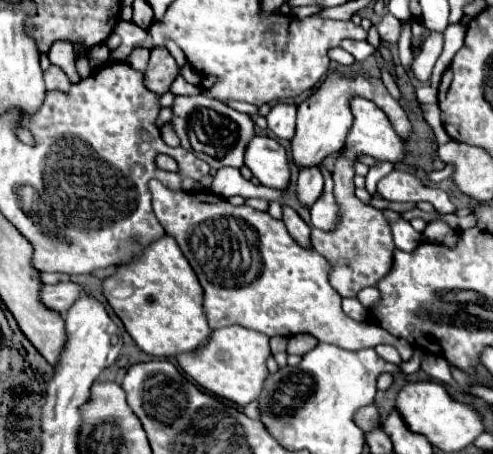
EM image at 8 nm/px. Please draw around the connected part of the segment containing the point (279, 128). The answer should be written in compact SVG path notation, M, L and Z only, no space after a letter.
M277 102L271 112L267 114L267 122L269 122L269 130L285 140L291 140L295 134L295 114L297 114L297 106L291 102Z

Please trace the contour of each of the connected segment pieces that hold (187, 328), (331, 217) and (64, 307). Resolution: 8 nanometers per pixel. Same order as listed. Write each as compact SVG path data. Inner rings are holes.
M163 236L157 244L149 246L145 256L121 266L115 276L103 282L103 292L129 336L151 356L171 358L193 352L211 336L203 310L203 288L171 236Z
M325 178L323 198L311 206L311 224L321 230L331 230L337 220L337 206L333 202L333 180Z
M61 282L53 286L43 286L41 298L47 308L55 308L57 312L65 314L83 292L83 286L77 282Z

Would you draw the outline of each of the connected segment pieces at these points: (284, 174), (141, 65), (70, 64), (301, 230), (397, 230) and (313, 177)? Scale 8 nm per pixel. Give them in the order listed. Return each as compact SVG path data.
M255 136L249 142L249 148L245 150L245 166L263 186L283 190L291 182L291 164L287 152L269 136Z
M135 48L135 50L129 54L127 62L129 62L133 68L137 68L137 70L143 72L143 70L147 68L147 64L149 64L149 50L147 50L147 48Z
M53 42L51 48L49 48L49 60L51 64L57 64L65 70L65 74L69 76L71 82L75 82L79 78L77 74L77 68L75 68L75 54L73 54L73 46L71 42Z
M281 204L281 208L283 208L283 222L285 222L289 234L291 234L301 246L311 246L311 244L309 244L309 232L311 232L311 226L305 224L305 222L301 220L301 216L299 216L291 206Z
M399 220L391 224L391 230L393 230L393 240L397 248L415 248L423 240L421 234L415 232L407 220Z
M301 166L297 180L297 198L303 206L311 206L323 192L323 176L319 166Z

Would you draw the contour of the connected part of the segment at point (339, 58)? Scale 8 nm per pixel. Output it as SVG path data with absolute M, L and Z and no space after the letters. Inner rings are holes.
M331 48L329 50L329 58L333 60L333 62L339 62L339 64L343 64L343 66L351 66L353 62L355 62L355 58L347 52L347 50L343 50L343 48Z

